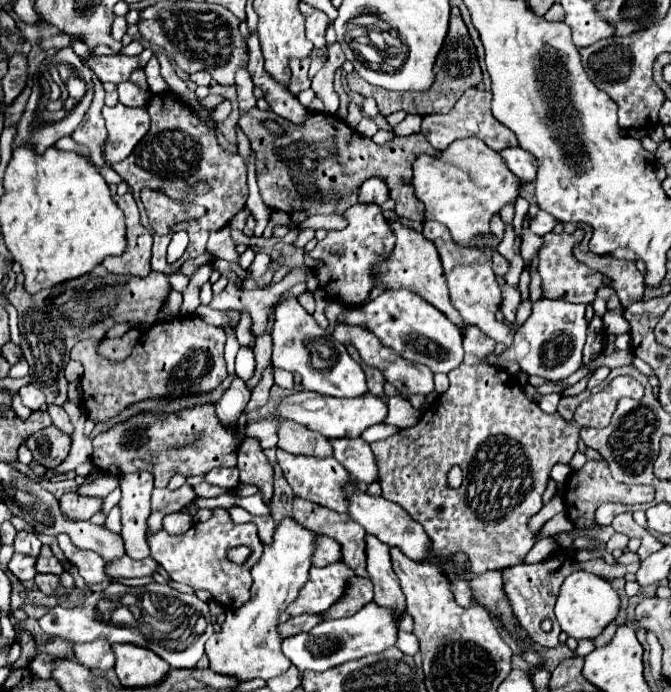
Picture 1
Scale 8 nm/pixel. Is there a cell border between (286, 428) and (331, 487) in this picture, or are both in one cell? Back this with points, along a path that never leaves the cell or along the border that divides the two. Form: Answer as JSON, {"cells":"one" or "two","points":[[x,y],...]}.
{"cells":"two","points":[[276,448],[284,449],[285,451],[288,451],[289,453],[294,453],[295,455],[308,455],[322,458],[332,456]]}

